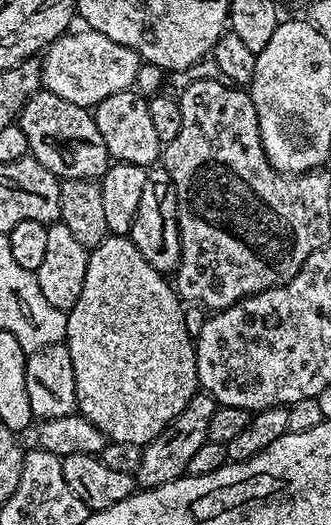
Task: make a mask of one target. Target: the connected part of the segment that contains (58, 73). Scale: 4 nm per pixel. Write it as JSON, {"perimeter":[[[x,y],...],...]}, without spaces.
{"perimeter":[[[91,30],[76,31],[65,32],[44,49],[40,79],[43,87],[58,94],[58,98],[66,98],[66,102],[92,110],[110,98],[110,94],[129,91],[135,85],[142,61],[137,52],[130,50],[130,46],[122,46],[122,42],[106,38],[106,34]]]}

